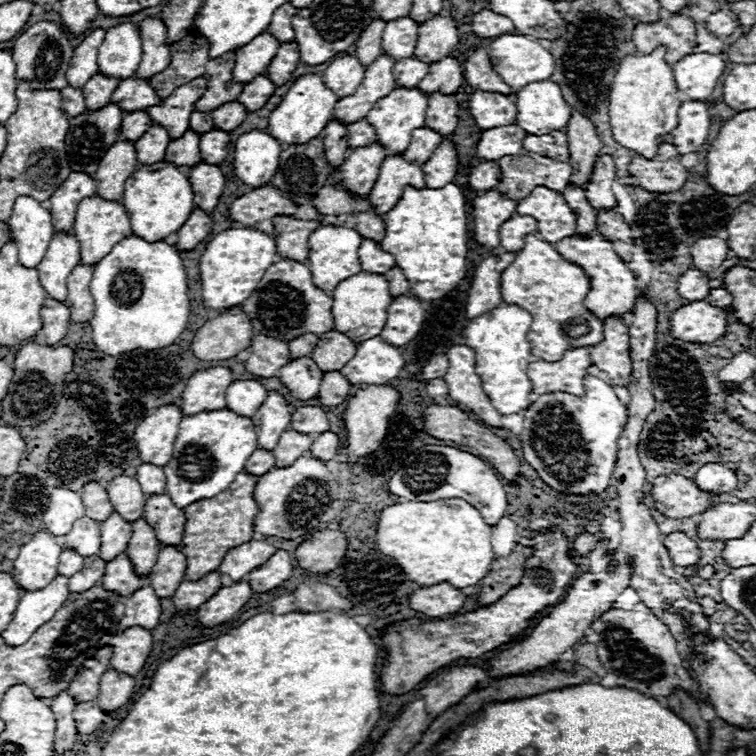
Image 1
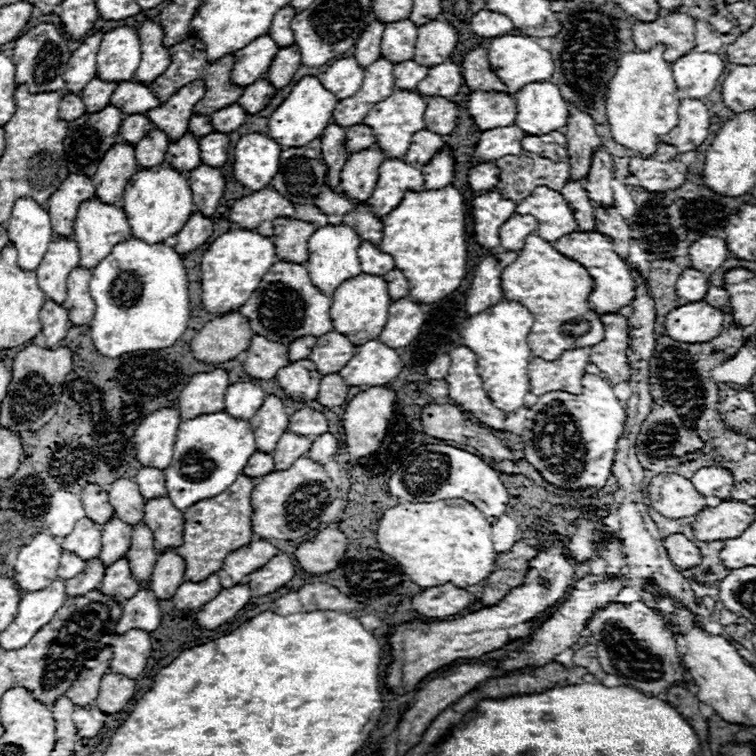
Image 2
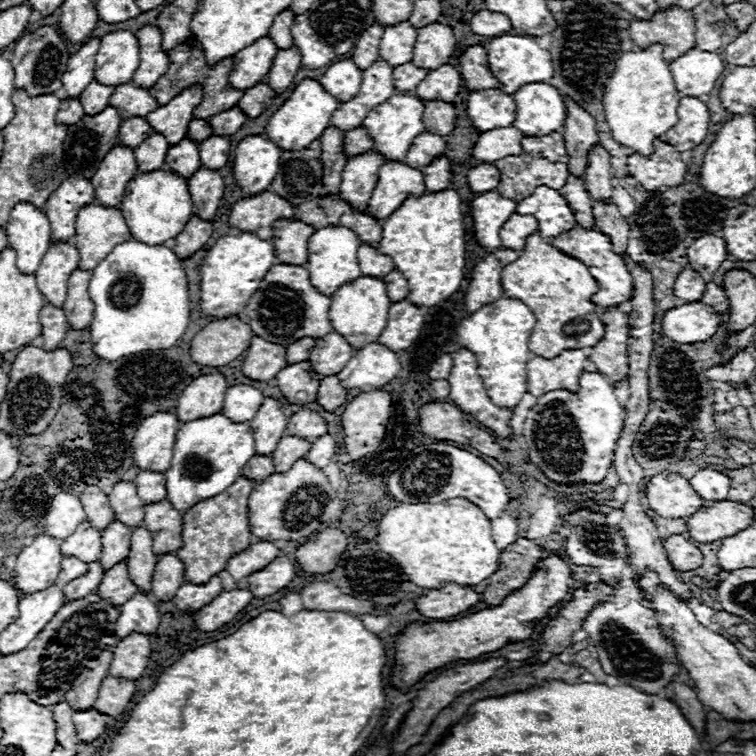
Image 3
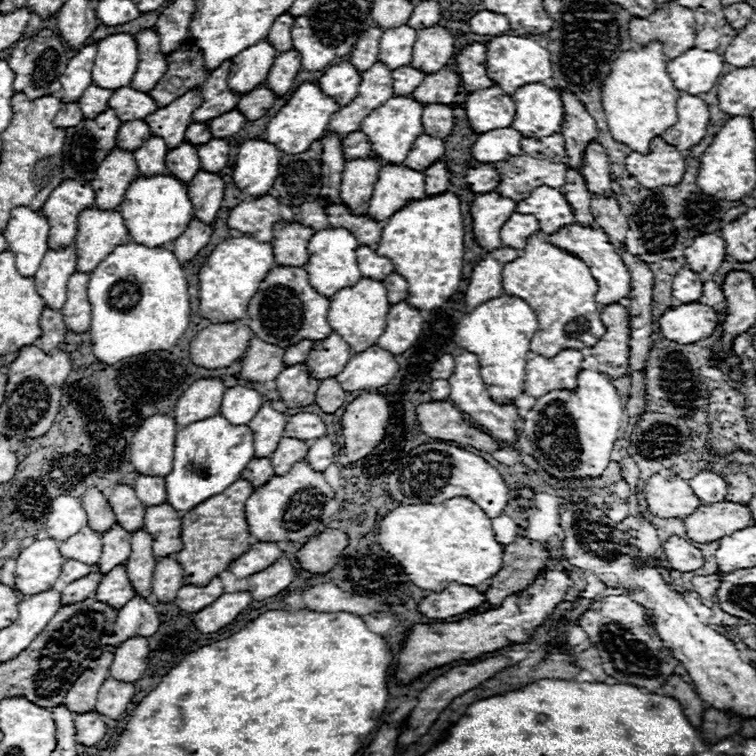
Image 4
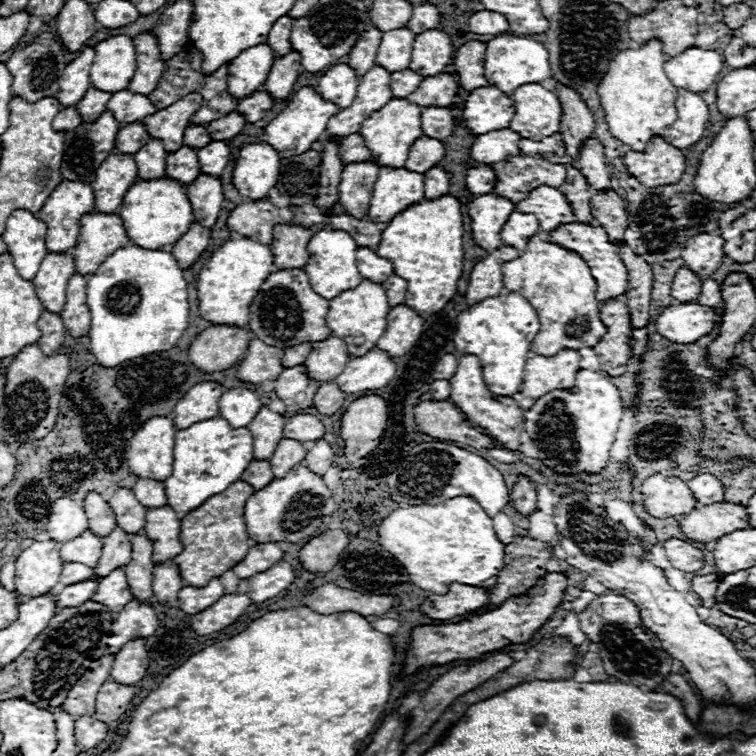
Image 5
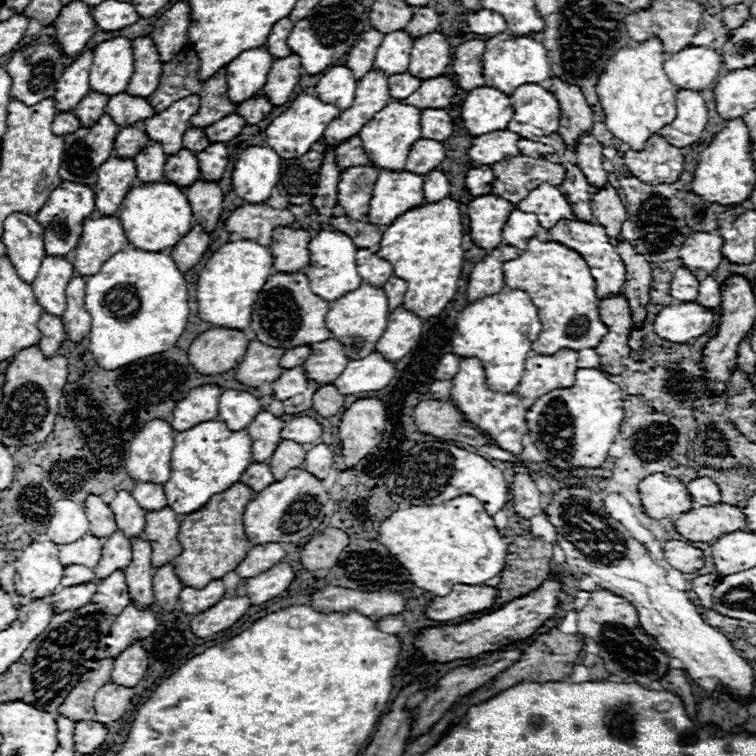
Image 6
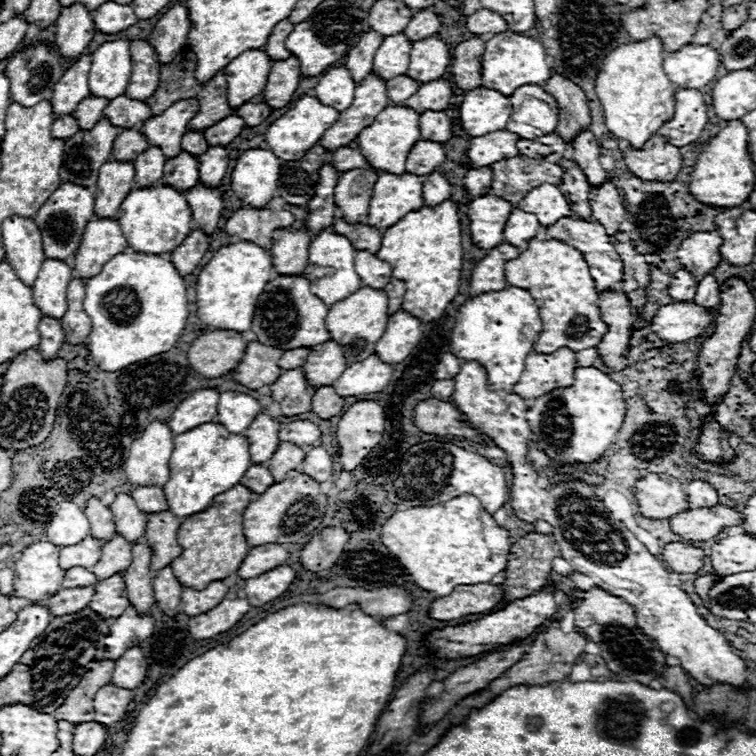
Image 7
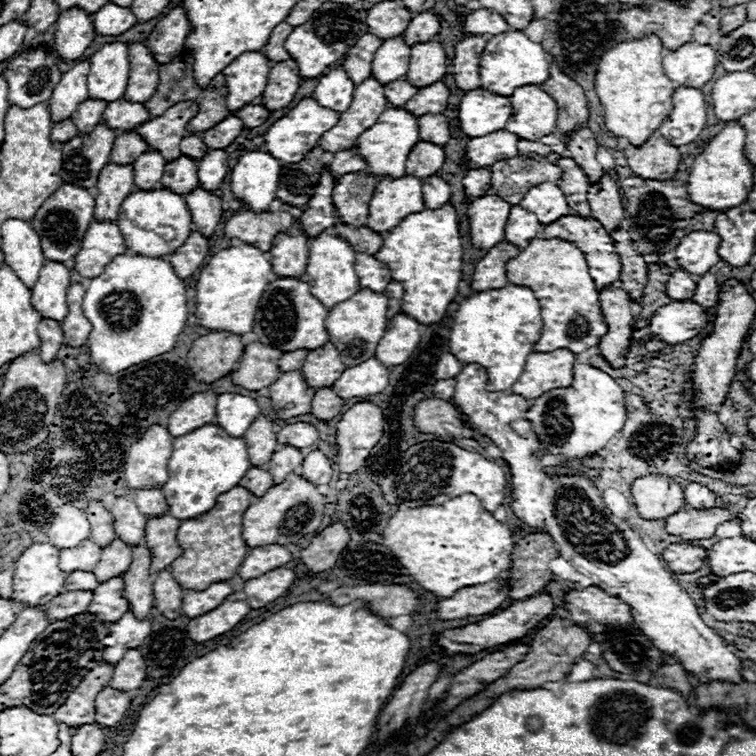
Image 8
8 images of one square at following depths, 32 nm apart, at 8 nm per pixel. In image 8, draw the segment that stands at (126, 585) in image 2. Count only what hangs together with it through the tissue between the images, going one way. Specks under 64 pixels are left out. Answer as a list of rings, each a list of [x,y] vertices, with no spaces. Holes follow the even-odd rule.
[[[118,576],[102,582],[92,596],[88,612],[96,614],[100,622],[118,622],[128,612],[128,600],[124,598],[124,580]]]

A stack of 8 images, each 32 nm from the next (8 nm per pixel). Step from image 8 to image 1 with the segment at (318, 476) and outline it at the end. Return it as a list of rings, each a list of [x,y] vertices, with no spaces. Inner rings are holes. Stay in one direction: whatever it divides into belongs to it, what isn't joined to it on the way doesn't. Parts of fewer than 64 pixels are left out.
[[[324,432],[324,434],[320,434],[320,436],[314,440],[312,448],[310,448],[312,458],[318,458],[318,460],[322,460],[322,462],[332,460],[332,458],[336,456],[336,452],[338,452],[338,436],[336,436],[334,432]]]

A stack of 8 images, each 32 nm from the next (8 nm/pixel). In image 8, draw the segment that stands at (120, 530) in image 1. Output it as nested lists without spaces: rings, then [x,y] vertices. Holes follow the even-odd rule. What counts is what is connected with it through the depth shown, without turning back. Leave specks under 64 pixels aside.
[[[114,540],[110,546],[102,548],[102,558],[100,564],[92,570],[98,582],[106,582],[116,576],[124,576],[132,562],[132,548],[128,548],[122,540]]]

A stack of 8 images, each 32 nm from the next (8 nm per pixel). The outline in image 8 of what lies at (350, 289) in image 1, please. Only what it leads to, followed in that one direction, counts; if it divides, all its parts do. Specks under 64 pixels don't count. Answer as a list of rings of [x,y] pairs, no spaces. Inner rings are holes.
[[[364,288],[360,292],[356,292],[356,296],[352,296],[350,300],[344,300],[338,306],[330,308],[328,320],[326,320],[326,332],[330,336],[330,342],[336,344],[346,368],[362,364],[364,360],[374,356],[376,346],[378,346],[380,338],[384,336],[384,330],[388,324],[386,310],[388,310],[386,294],[372,294]]]

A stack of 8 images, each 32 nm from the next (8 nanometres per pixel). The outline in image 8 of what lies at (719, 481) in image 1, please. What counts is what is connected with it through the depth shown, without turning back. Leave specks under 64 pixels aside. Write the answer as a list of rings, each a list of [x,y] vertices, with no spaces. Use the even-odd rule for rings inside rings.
[[[688,484],[684,488],[684,502],[686,508],[694,508],[694,510],[714,508],[714,494],[700,484]]]

